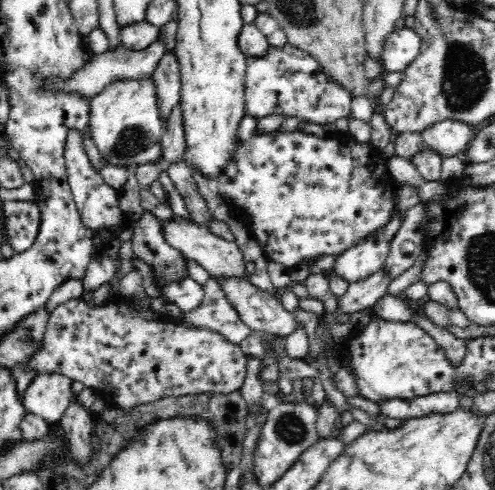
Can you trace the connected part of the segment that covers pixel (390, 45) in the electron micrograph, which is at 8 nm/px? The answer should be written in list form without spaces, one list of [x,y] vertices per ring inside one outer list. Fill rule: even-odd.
[[[403,27],[390,33],[385,40],[386,71],[404,72],[420,54],[421,44],[420,35],[413,28]]]

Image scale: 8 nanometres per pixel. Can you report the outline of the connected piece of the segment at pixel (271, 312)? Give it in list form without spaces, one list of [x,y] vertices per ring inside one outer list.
[[[222,277],[216,279],[219,279],[227,299],[238,311],[242,322],[245,322],[246,326],[249,326],[254,332],[277,334],[284,337],[290,336],[294,332],[298,321],[296,321],[296,317],[292,313],[282,306],[281,299],[276,299],[276,297],[270,295],[270,292],[252,285],[247,278],[246,280],[222,280]]]

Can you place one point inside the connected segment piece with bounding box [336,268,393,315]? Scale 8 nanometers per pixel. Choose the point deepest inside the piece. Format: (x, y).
(361, 295)

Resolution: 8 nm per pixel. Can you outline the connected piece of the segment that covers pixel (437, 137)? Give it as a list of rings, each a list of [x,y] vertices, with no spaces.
[[[442,121],[426,129],[421,135],[428,150],[438,153],[442,158],[448,158],[460,156],[471,146],[474,130],[466,123]]]

